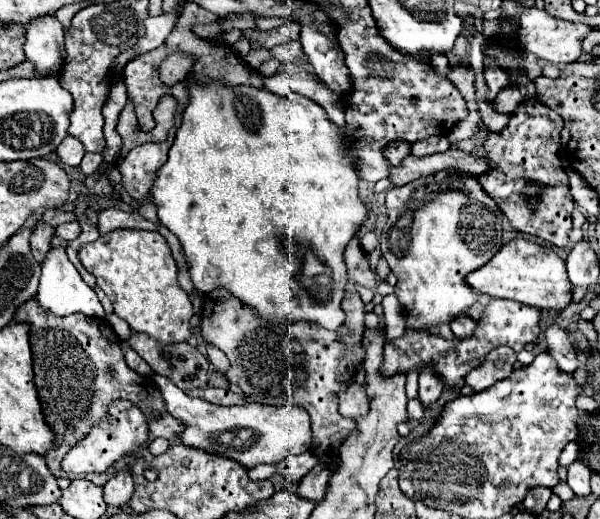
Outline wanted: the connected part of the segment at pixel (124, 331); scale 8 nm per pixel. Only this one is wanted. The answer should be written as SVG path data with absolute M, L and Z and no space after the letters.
M108 315L106 317L108 319L108 323L112 325L112 329L116 331L116 335L120 337L120 341L128 341L130 339L130 335L132 335L132 331L130 331L130 327L128 327L128 323L126 321L122 321L118 315Z

